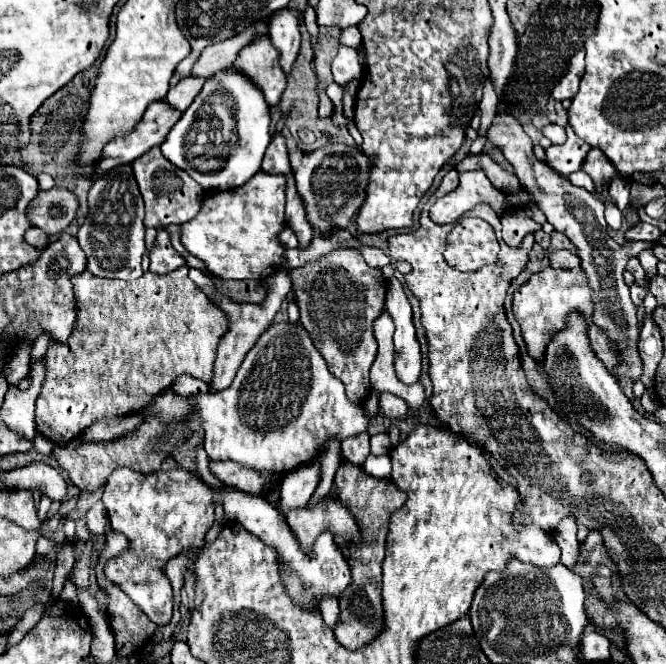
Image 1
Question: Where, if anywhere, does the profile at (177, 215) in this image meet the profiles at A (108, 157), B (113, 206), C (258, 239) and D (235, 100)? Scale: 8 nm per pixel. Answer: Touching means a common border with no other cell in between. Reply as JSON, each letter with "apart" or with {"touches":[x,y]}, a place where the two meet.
{"A":{"touches":[143,153]},"B":{"touches":[140,195]},"C":{"touches":[198,210]},"D":{"touches":[180,169]}}

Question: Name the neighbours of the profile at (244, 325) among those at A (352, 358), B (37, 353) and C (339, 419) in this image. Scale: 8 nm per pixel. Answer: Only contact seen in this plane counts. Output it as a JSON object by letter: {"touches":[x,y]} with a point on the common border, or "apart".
{"A":{"touches":[289,282]},"B":"apart","C":{"touches":[244,357]}}

